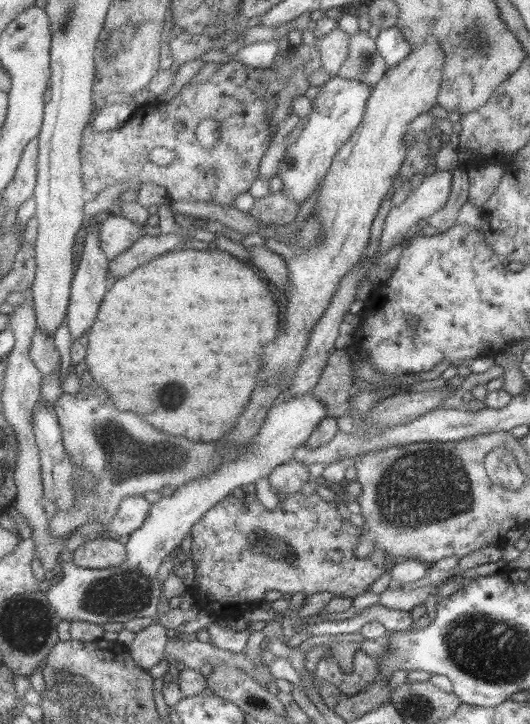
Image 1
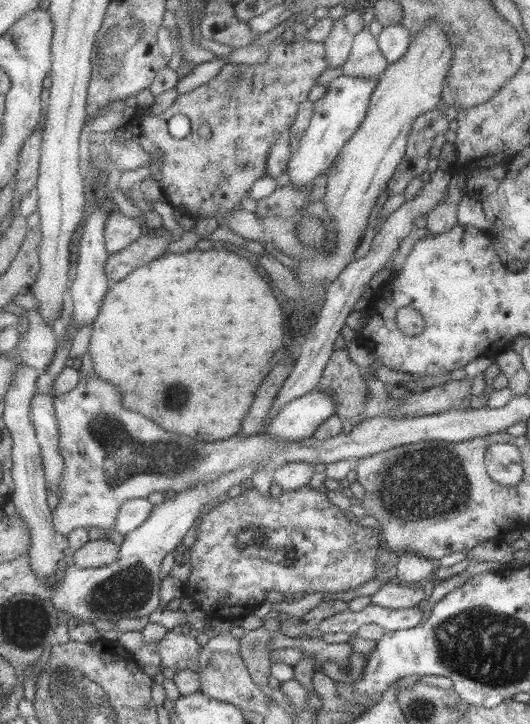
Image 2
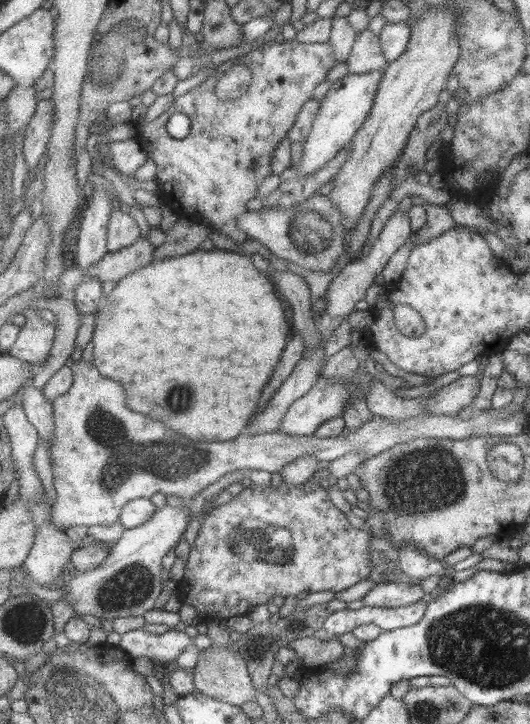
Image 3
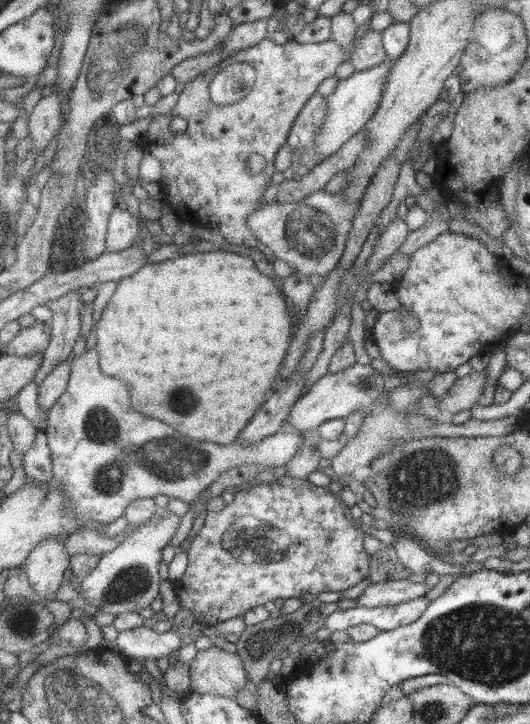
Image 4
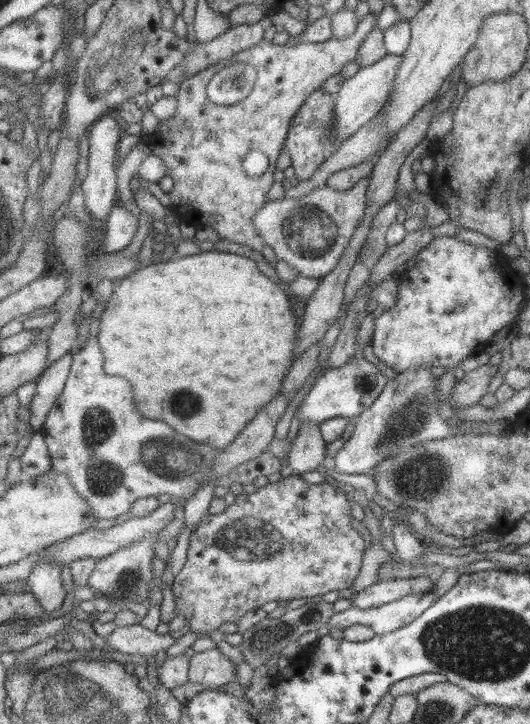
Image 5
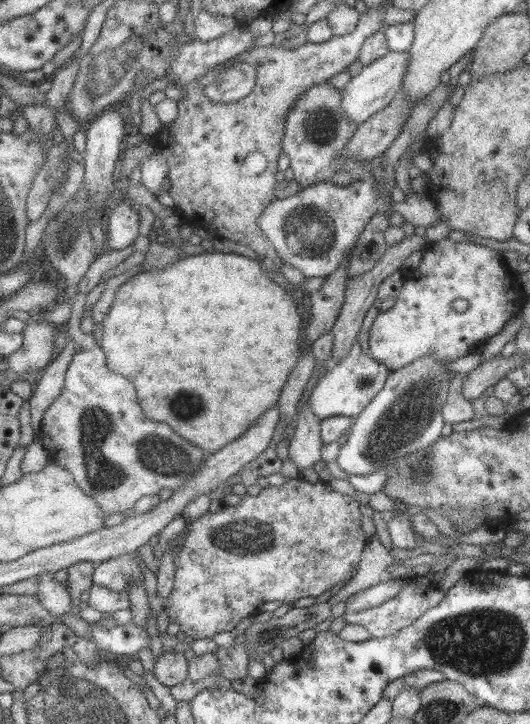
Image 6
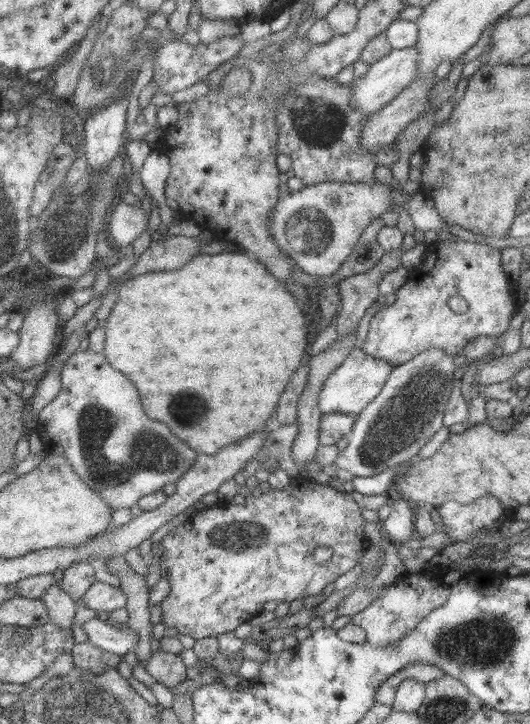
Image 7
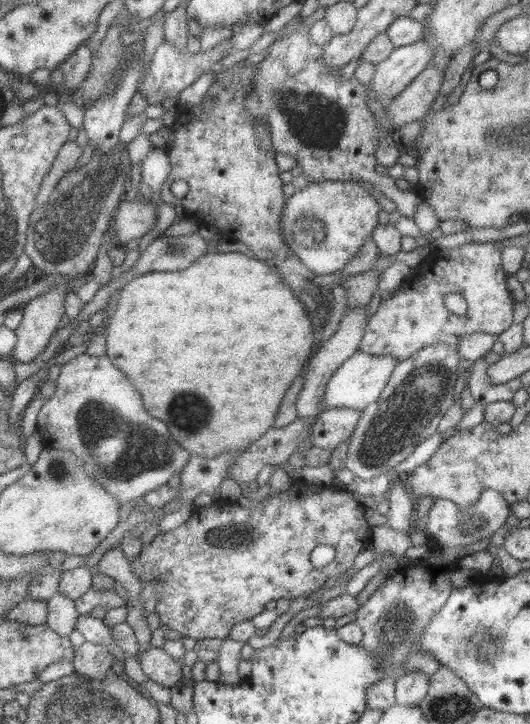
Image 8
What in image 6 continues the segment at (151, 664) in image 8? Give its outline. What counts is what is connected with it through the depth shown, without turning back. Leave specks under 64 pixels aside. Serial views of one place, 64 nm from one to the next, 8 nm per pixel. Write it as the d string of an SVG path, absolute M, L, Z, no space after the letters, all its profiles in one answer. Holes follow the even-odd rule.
M165 652L155 658L152 675L164 686L171 687L185 680L189 655L181 652Z

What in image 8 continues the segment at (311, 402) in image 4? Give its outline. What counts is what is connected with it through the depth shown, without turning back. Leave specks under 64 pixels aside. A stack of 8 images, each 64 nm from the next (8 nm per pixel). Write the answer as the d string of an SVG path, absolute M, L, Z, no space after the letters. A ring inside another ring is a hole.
M357 350L333 372L327 381L322 396L323 404L327 408L349 408L349 410L362 411L367 405L377 400L398 362L392 357L370 356Z

